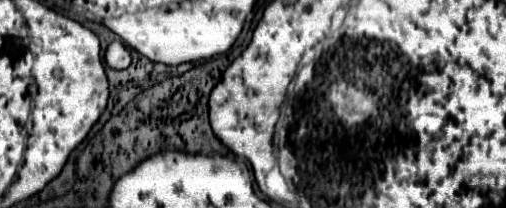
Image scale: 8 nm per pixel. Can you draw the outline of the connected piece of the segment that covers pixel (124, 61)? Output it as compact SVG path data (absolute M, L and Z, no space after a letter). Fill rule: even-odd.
M113 41L107 47L105 61L113 69L127 69L131 65L131 49L125 43L121 43L121 41Z

